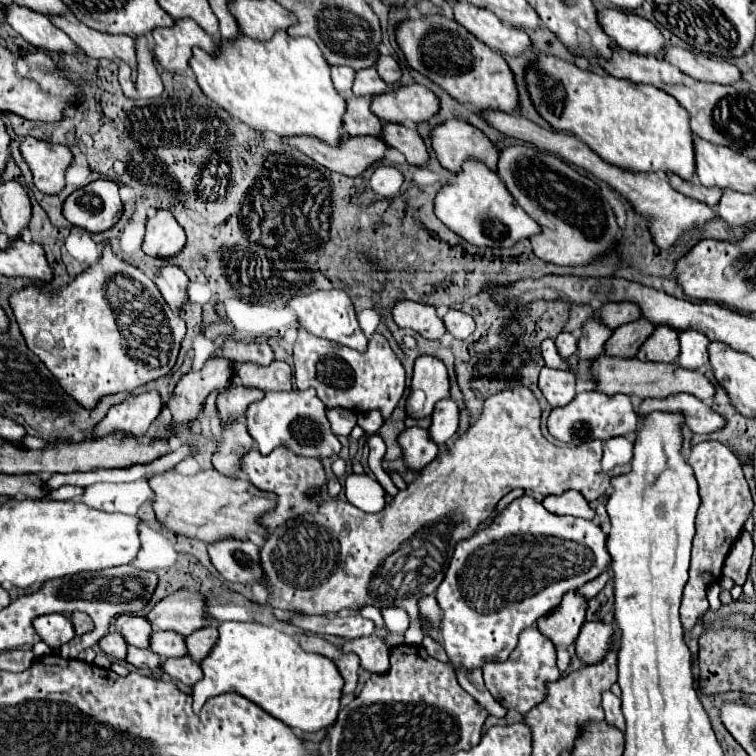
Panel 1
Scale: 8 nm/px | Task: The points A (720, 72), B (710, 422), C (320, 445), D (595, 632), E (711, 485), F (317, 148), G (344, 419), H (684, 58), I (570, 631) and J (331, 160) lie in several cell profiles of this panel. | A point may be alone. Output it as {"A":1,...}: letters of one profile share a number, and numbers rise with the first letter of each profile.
{"A":1,"B":2,"C":3,"D":4,"E":5,"F":6,"G":7,"H":1,"I":8,"J":6}

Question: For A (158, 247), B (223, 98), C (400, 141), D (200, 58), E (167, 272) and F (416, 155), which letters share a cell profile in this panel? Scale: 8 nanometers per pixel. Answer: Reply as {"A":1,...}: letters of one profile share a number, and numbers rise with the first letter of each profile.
{"A":1,"B":2,"C":3,"D":2,"E":4,"F":3}

